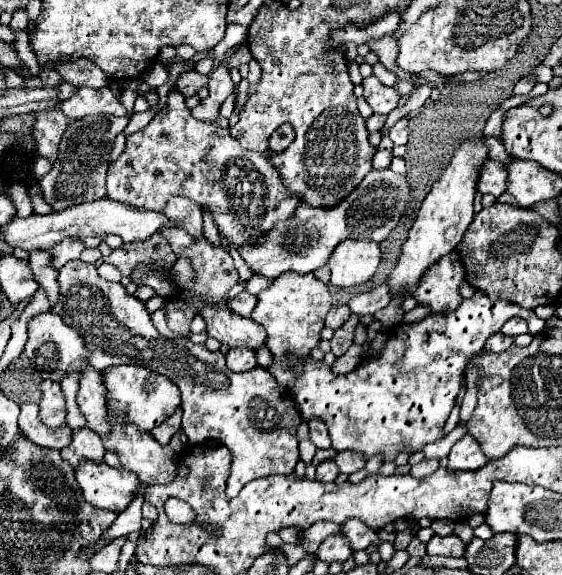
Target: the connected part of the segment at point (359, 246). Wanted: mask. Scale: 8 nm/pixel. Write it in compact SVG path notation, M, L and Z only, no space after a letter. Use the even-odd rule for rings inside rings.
M345 240L327 262L333 286L357 286L367 282L379 266L379 244L373 240Z

